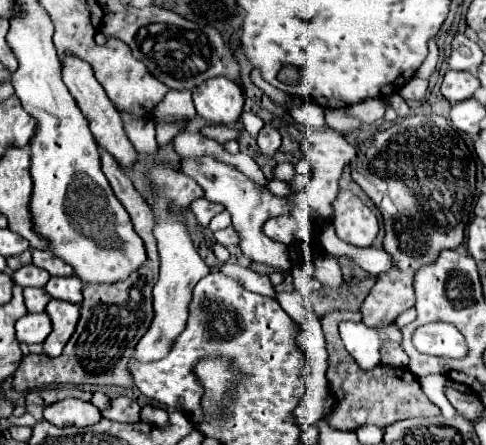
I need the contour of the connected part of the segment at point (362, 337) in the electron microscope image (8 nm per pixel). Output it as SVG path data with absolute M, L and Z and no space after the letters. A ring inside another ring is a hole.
M342 322L340 324L340 336L350 352L350 356L356 360L356 364L370 372L380 364L380 348L386 340L394 340L395 343L402 344L402 334L396 326L390 328L368 328L362 322Z

